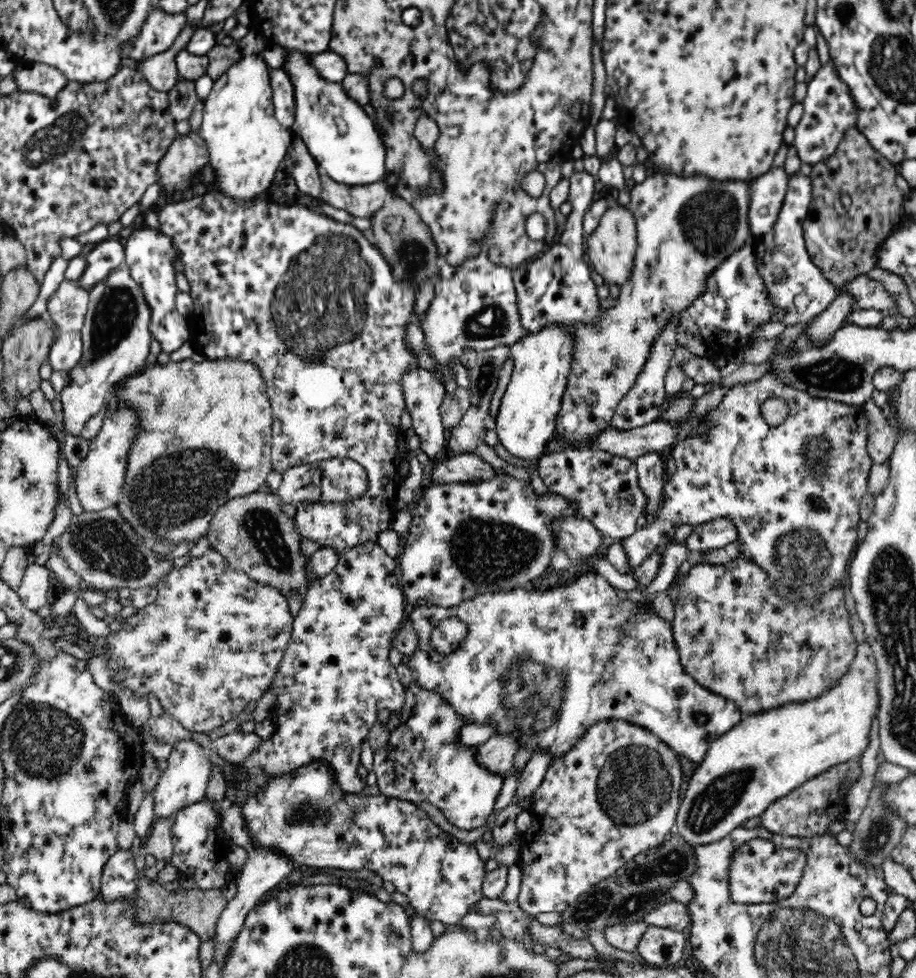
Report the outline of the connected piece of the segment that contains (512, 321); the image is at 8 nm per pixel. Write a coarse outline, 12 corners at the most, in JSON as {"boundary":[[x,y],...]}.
{"boundary":[[486,254],[434,281],[419,326],[434,371],[466,348],[513,345],[512,271]]}

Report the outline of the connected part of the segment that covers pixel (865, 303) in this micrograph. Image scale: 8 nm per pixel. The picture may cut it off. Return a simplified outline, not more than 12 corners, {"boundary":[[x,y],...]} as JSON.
{"boundary":[[856,276],[838,295],[854,295],[856,309],[886,313],[897,306],[882,282]]}

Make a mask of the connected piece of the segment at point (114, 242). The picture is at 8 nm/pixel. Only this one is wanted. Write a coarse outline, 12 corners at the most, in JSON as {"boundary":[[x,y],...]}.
{"boundary":[[107,238],[85,257],[76,285],[90,290],[125,264],[125,247]]}

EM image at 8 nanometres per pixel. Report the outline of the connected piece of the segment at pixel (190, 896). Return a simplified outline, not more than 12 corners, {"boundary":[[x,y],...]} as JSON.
{"boundary":[[140,879],[135,920],[177,922],[202,941],[228,900],[222,888],[168,891]]}

